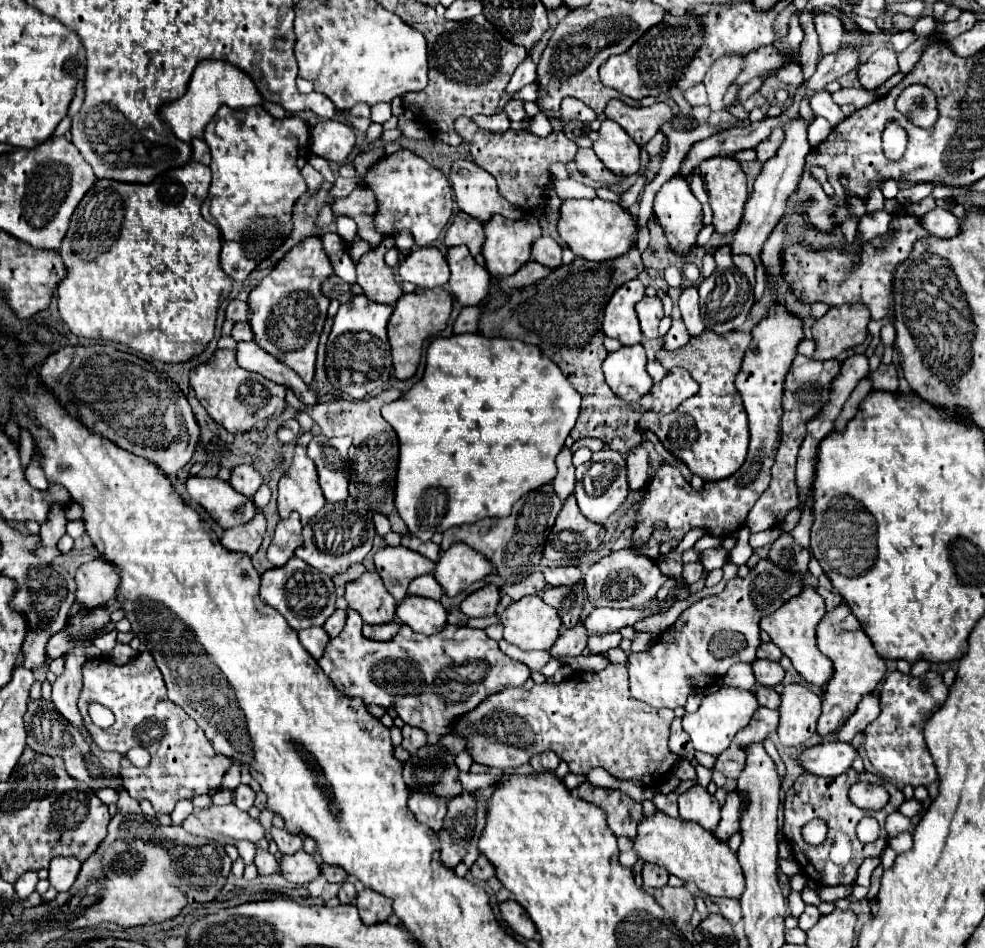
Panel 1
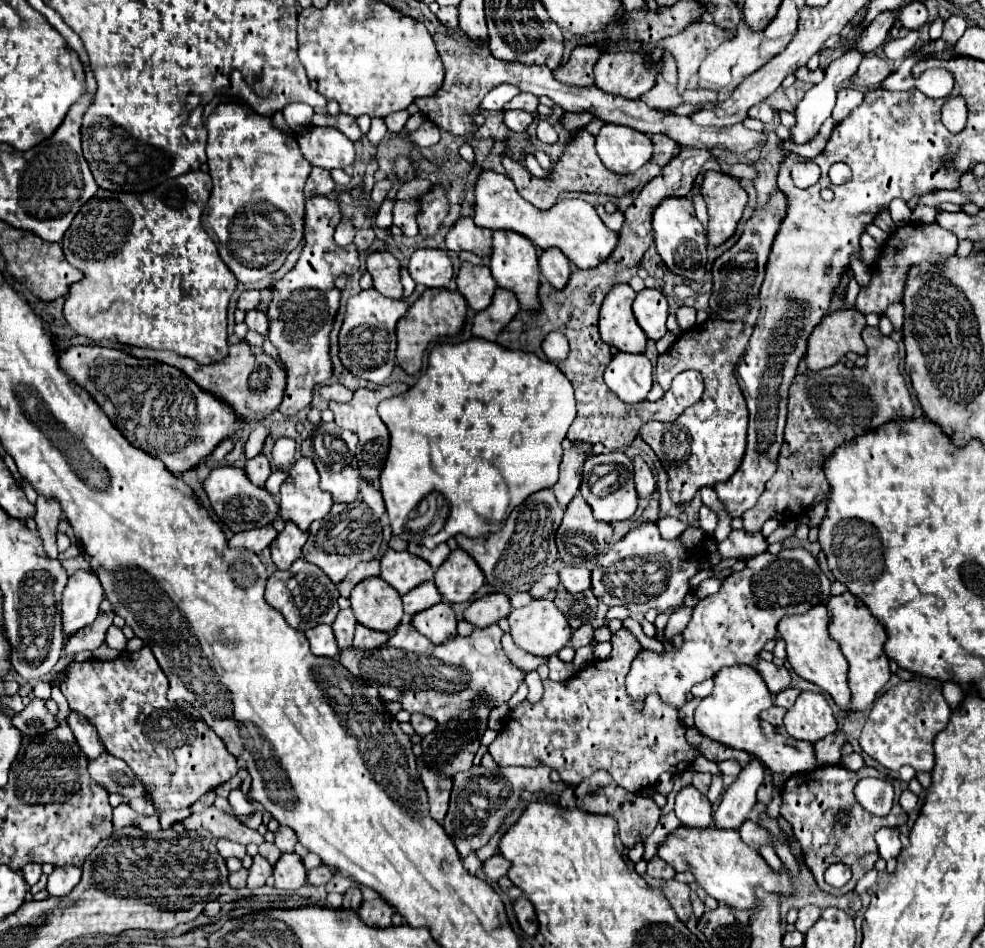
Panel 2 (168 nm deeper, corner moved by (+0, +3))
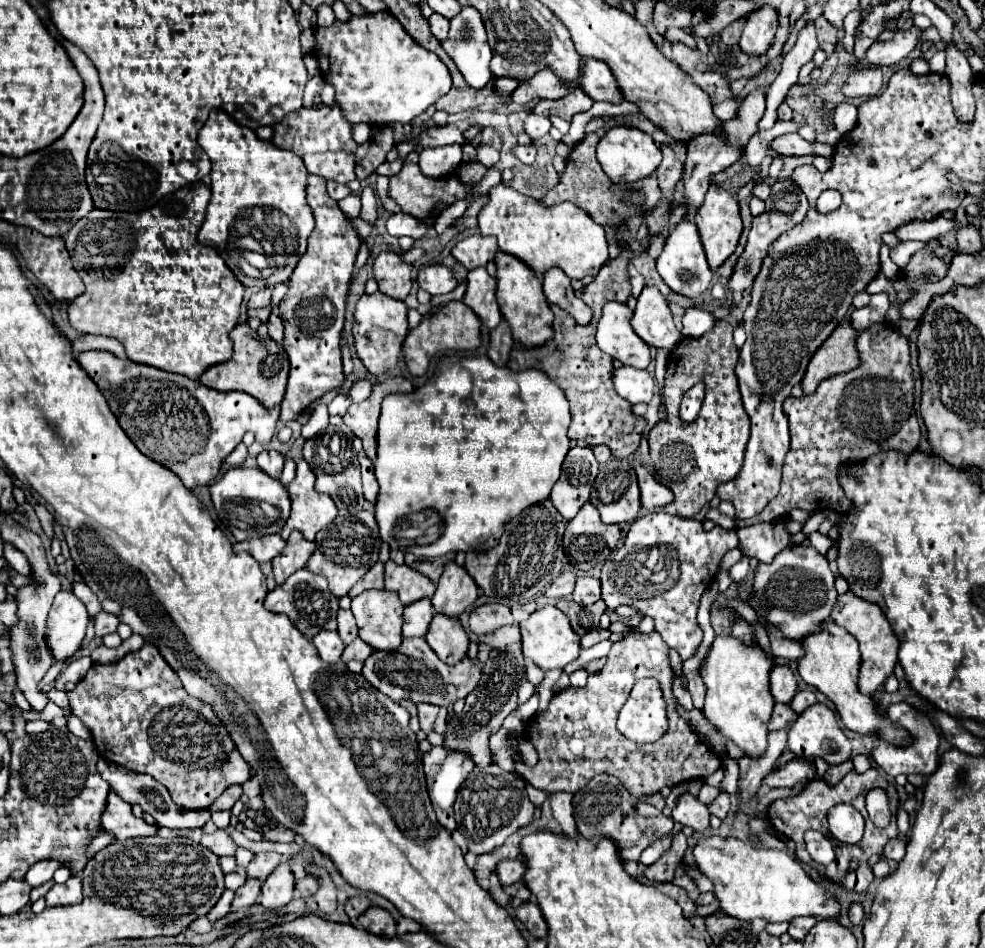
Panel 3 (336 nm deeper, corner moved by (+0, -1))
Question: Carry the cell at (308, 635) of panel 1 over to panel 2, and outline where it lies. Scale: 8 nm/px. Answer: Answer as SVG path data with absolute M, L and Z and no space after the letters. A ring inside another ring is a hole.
M316 625L316 629L308 629L306 637L310 641L310 649L314 655L336 657L338 645L336 645L336 639L334 639L330 625Z

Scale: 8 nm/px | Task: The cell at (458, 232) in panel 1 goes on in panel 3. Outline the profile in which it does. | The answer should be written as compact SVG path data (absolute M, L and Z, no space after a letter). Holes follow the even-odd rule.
M472 235L466 237L464 241L456 243L452 249L452 255L470 271L476 267L486 267L486 271L494 277L496 275L496 237L482 237L482 235Z

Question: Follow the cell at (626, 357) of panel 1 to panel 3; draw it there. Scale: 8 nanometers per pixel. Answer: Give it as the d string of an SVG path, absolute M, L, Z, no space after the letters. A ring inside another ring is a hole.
M620 367L614 371L612 381L618 395L630 401L632 405L650 403L654 395L654 379L650 377L648 371L636 367Z

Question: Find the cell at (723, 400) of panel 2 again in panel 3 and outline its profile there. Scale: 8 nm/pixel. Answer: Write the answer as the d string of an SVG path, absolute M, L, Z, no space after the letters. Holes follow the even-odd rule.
M720 321L700 339L682 339L668 355L668 371L664 381L668 419L656 423L656 427L650 431L648 443L660 481L674 491L674 505L680 517L694 517L700 513L700 509L716 495L716 487L732 481L742 469L744 451L750 437L750 419L740 399L734 373L736 361L738 349L732 341L732 325L728 321ZM698 381L704 381L706 397L698 417L692 423L684 423L680 421L678 413L680 401L684 391Z

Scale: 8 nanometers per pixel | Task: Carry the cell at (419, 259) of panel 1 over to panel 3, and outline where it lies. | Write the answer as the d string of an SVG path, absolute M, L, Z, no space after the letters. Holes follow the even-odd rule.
M426 265L420 269L416 283L420 285L420 289L424 289L430 295L444 295L456 289L458 281L452 273L452 269L448 269L446 265Z

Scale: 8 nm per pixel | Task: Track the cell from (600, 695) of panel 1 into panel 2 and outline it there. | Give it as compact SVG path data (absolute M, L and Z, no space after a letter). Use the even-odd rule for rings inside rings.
M620 629L614 633L614 643L612 643L612 653L606 661L594 661L582 671L578 671L574 677L570 677L564 683L558 681L544 681L544 695L538 703L530 703L524 699L518 707L510 709L508 723L498 731L494 743L490 745L490 755L500 767L510 767L510 765L522 765L522 767L534 767L534 765L548 765L556 769L562 777L562 781L576 785L584 777L590 777L592 773L604 769L608 771L616 785L628 789L628 791L638 791L654 785L662 773L670 775L680 775L684 773L698 751L688 745L684 737L684 725L678 719L678 709L672 705L666 705L660 701L656 693L648 695L644 699L644 707L636 709L632 703L632 697L628 697L626 687L624 687L624 677L630 669L630 663L634 657L642 651L638 639L628 631Z

